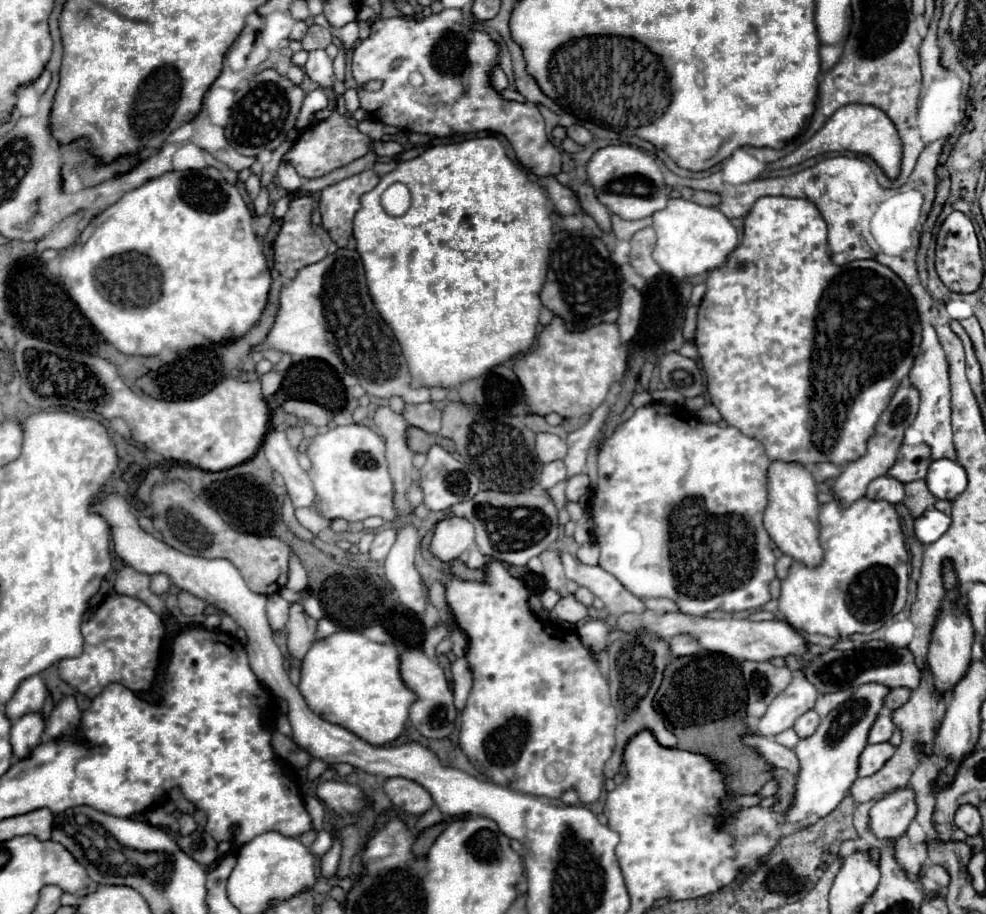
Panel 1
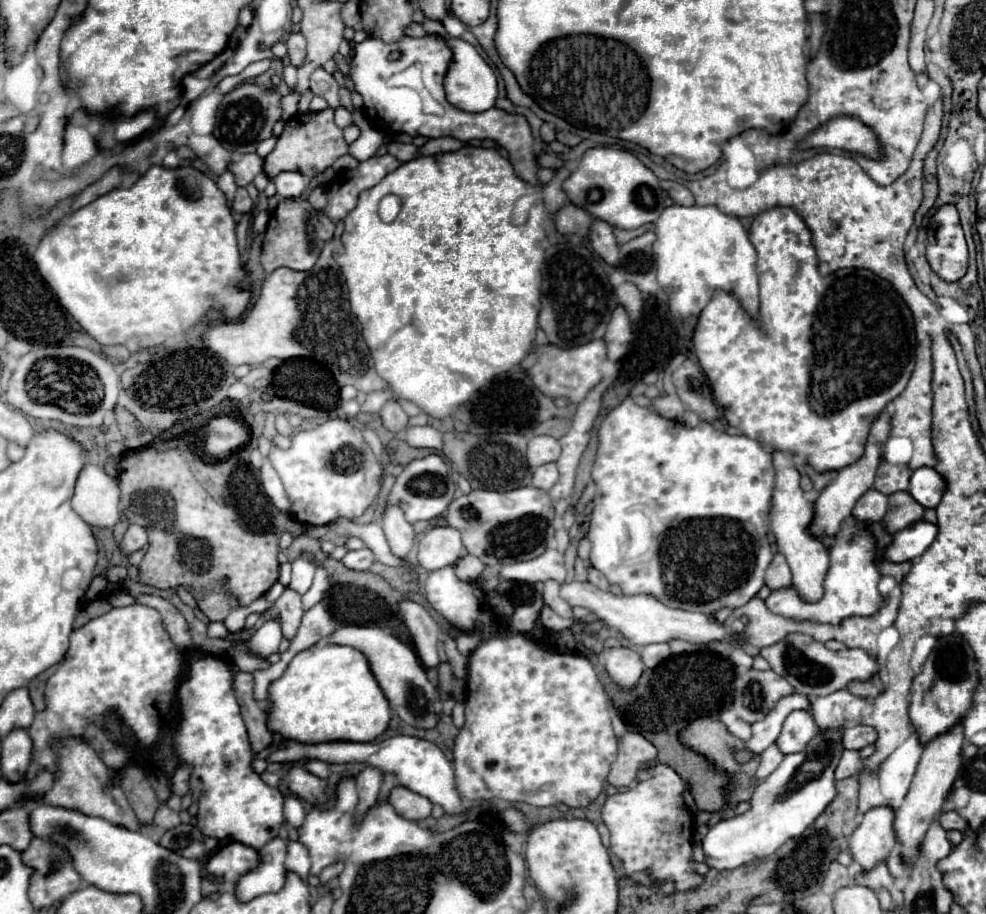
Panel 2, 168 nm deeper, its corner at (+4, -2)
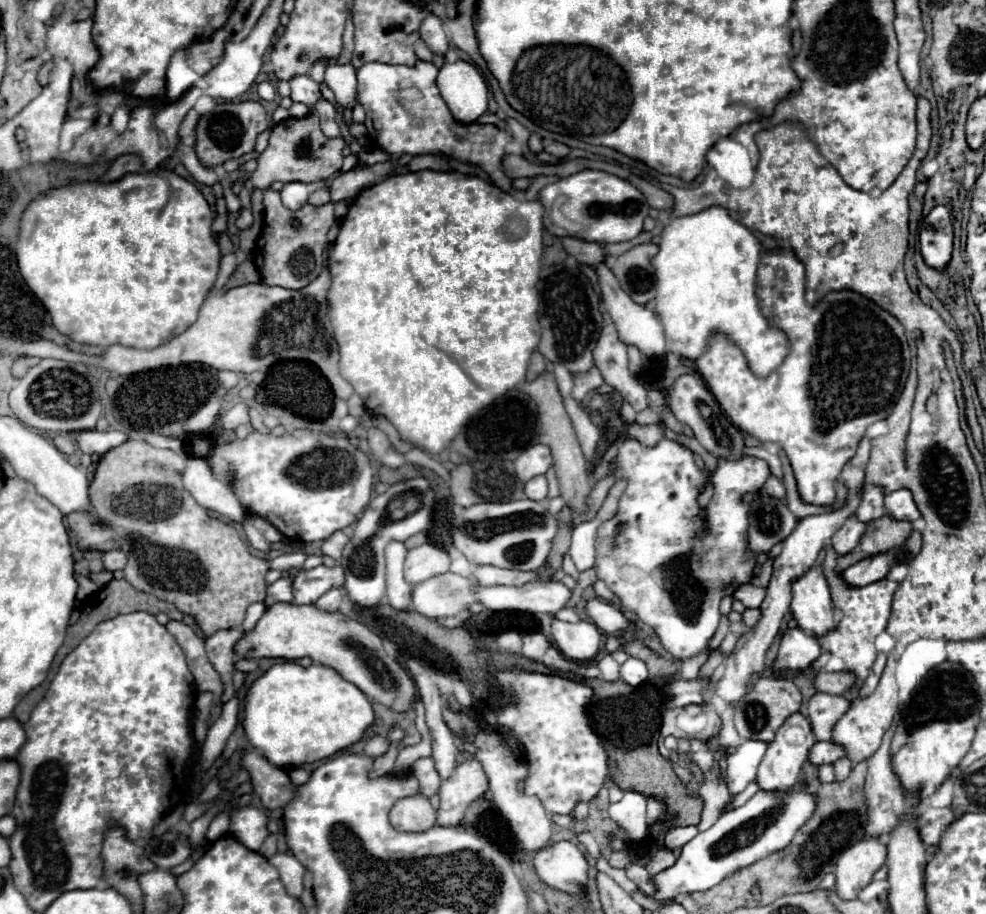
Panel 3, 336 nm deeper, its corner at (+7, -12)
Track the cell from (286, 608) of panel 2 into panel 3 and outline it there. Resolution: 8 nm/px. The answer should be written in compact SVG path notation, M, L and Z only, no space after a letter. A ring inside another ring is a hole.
M291 568L288 578L280 578L272 586L268 586L268 590L266 590L266 606L268 608L270 608L270 604L278 604L278 602L286 602L286 604L294 602L294 594L290 586L297 572L297 569Z

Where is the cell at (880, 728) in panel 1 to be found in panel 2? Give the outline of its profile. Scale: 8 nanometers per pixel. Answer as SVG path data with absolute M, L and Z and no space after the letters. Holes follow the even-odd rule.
M863 724L845 728L841 734L841 744L847 750L859 750L863 746L873 744L875 740L877 740L877 732L871 726L863 726Z

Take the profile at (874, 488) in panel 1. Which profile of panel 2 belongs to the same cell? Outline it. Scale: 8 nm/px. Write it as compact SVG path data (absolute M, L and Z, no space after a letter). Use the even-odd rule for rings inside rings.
M867 490L855 504L851 516L861 522L861 524L869 524L869 522L879 522L885 516L887 510L887 496L877 492L877 490Z

